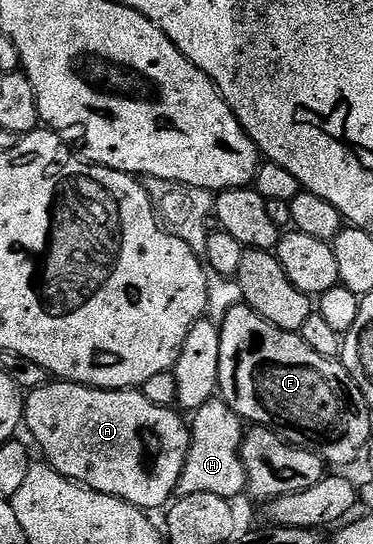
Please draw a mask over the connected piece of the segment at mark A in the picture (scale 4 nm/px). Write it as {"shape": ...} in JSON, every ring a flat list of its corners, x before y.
{"shape":[[62,379,54,383,30,390,23,406,25,429,35,436,36,443,43,448,43,453,47,456,44,457,46,464,56,469,62,477,78,481,80,485,86,485,98,493,120,497,121,500,136,505,138,509,162,510,176,496,175,487,191,446,188,422,182,421,174,408,149,403,142,391,93,389,90,385,77,385,73,381]]}

